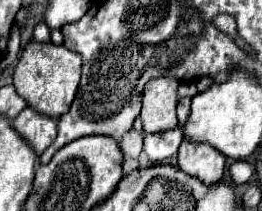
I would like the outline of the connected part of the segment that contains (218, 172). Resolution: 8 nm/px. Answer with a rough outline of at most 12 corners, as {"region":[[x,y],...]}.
{"region":[[183,141],[183,173],[205,185],[219,183],[225,157],[211,145]]}

